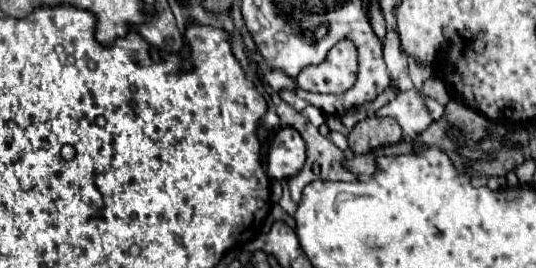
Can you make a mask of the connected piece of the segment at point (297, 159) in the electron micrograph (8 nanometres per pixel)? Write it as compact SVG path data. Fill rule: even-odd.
M283 127L267 155L267 175L271 179L289 179L301 171L305 163L305 143L293 127Z

